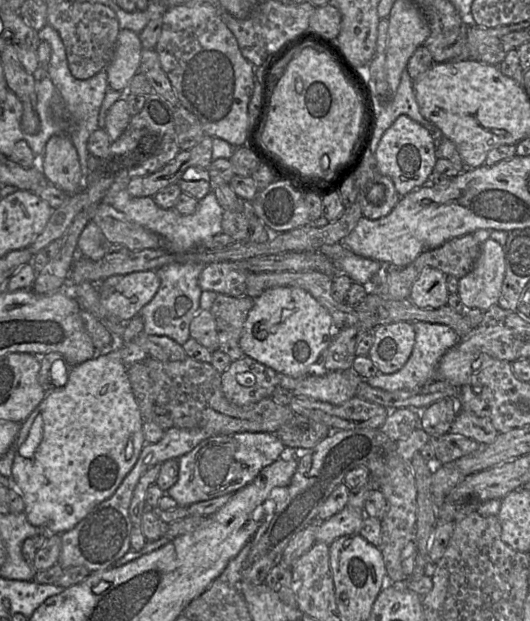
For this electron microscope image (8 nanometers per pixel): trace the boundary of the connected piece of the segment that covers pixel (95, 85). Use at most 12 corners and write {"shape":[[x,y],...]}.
{"shape":[[46,25],[46,75],[73,117],[69,135],[82,173],[89,174],[89,136],[99,128],[107,68],[89,79],[70,72],[65,45]]}

